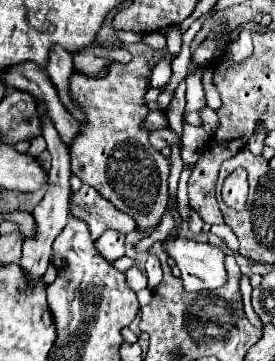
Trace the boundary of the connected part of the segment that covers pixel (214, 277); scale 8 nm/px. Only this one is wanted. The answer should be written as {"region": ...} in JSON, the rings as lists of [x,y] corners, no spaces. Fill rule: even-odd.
{"region":[[[178,237],[168,241],[166,249],[182,273],[186,291],[214,291],[228,281],[224,267],[226,255],[220,247]]]}

